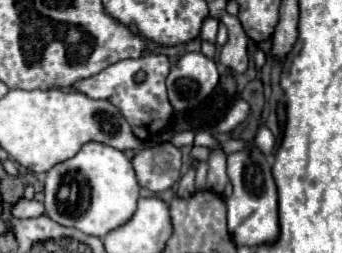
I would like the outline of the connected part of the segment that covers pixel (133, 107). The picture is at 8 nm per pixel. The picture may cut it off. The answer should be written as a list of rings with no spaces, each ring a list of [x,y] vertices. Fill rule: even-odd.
[[[149,54],[141,56],[137,60],[121,60],[117,64],[111,64],[103,72],[81,80],[75,84],[75,90],[91,96],[91,98],[101,98],[109,100],[129,122],[133,134],[139,140],[151,140],[151,134],[159,134],[169,126],[169,118],[173,114],[173,108],[167,100],[167,90],[165,90],[165,78],[169,76],[169,60],[163,54]],[[143,70],[147,74],[147,80],[143,84],[135,84],[135,74]]]

